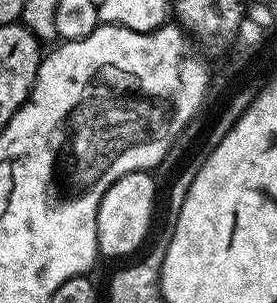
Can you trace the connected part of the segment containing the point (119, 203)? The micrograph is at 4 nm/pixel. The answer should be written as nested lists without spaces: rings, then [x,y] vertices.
[[[132,171],[119,177],[119,181],[115,181],[107,193],[103,193],[97,214],[97,250],[104,258],[105,255],[109,259],[121,259],[129,254],[132,256],[140,252],[148,240],[155,208],[159,203],[157,183],[151,176],[149,171]]]

